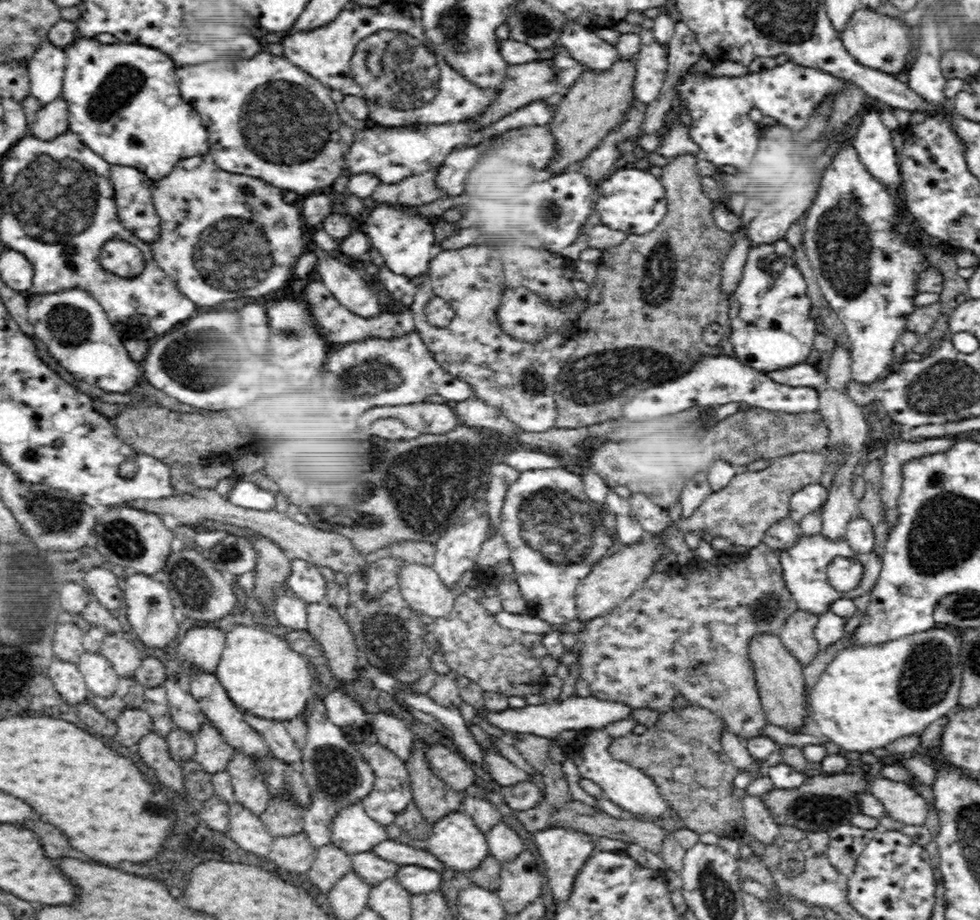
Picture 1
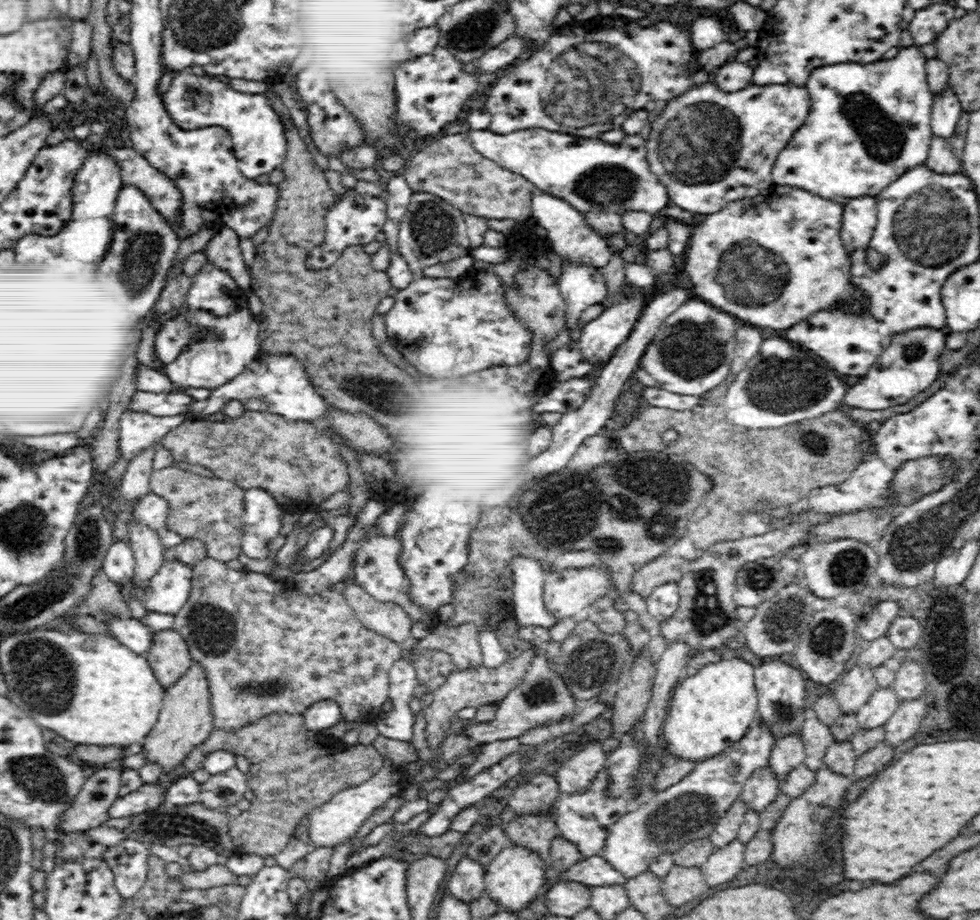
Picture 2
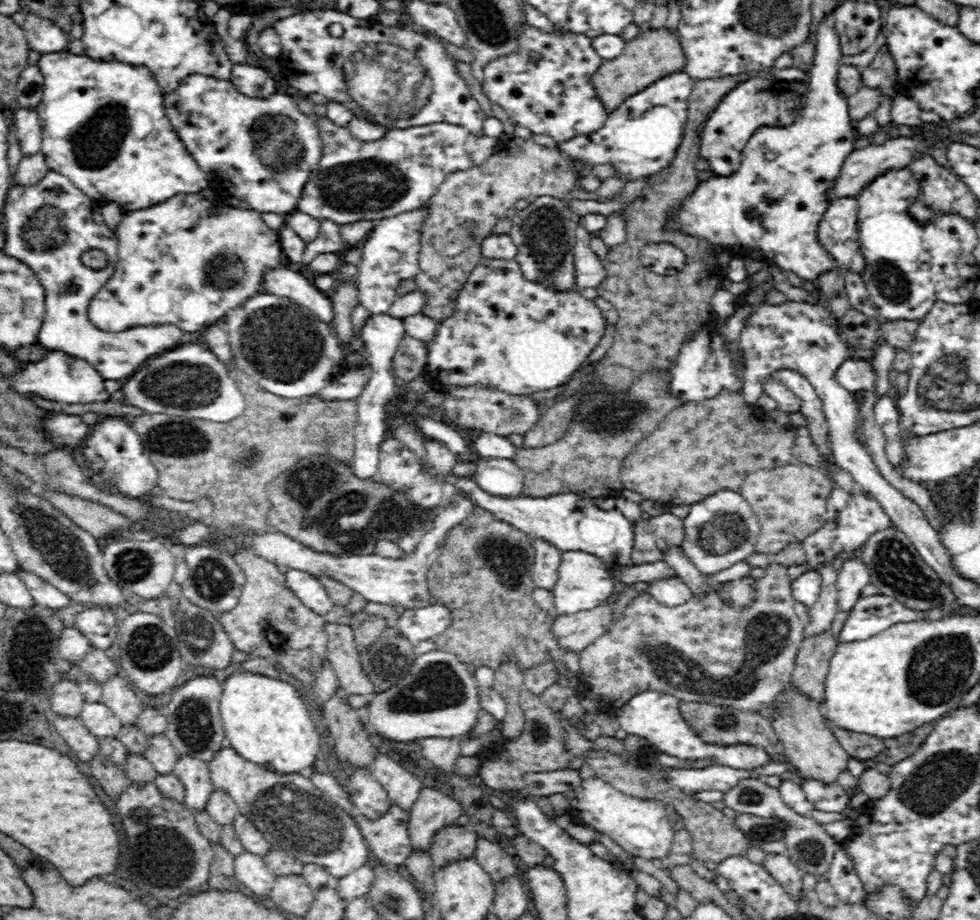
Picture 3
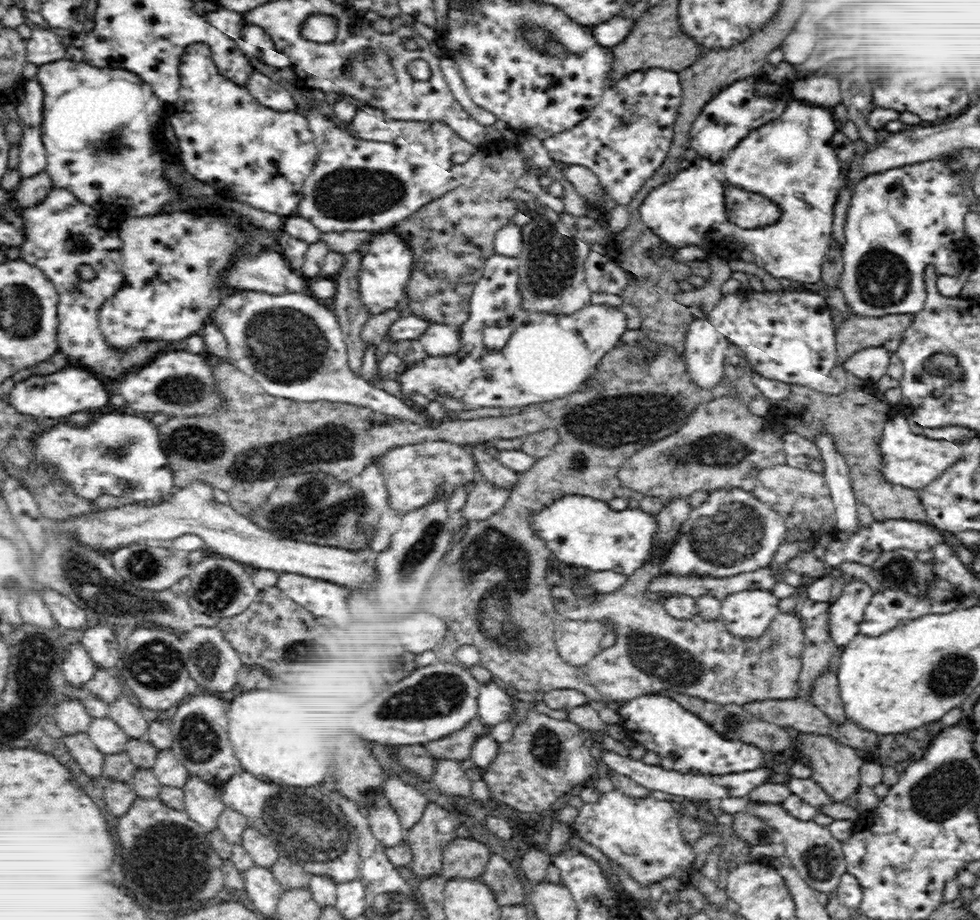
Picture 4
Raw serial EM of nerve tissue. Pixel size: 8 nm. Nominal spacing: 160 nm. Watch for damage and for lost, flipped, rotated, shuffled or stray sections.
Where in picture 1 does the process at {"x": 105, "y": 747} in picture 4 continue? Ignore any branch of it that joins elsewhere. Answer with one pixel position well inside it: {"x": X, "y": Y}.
{"x": 101, "y": 679}

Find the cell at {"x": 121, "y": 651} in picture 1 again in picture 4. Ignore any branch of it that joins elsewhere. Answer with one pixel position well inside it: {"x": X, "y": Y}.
{"x": 122, "y": 711}

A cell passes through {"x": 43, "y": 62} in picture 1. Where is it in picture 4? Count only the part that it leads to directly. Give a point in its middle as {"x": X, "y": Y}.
{"x": 33, "y": 159}

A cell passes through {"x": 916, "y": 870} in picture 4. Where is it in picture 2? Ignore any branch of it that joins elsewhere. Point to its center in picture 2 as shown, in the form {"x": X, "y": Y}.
{"x": 28, "y": 784}

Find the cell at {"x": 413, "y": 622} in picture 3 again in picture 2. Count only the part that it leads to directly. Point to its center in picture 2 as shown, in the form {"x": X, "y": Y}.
{"x": 527, "y": 579}

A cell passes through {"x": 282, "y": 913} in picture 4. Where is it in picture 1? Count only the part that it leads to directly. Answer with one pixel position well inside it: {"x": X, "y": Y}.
{"x": 295, "y": 854}

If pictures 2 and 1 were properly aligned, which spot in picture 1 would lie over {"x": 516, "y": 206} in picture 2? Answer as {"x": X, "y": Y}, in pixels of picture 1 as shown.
{"x": 465, "y": 188}

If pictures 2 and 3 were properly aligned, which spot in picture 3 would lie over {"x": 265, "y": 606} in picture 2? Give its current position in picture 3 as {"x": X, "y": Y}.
{"x": 714, "y": 606}

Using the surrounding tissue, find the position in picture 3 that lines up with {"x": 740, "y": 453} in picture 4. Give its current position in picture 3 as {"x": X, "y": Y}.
{"x": 731, "y": 448}

